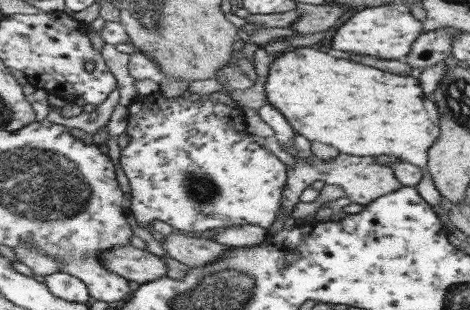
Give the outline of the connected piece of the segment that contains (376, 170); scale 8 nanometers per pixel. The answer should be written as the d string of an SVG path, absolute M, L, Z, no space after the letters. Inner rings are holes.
M295 145L285 146L284 151L290 153L295 159L293 168L288 171L287 187L285 188L285 192L283 192L282 206L285 209L285 213L288 214L299 203L301 193L311 183L315 183L315 181L324 181L325 185L339 185L345 192L346 197L360 206L364 206L383 194L391 193L400 186L399 181L393 175L393 166L379 164L371 156L357 157L347 154L337 154L331 160L321 160L321 158L317 158L313 154L309 160L303 160L303 158L299 158L299 149Z

